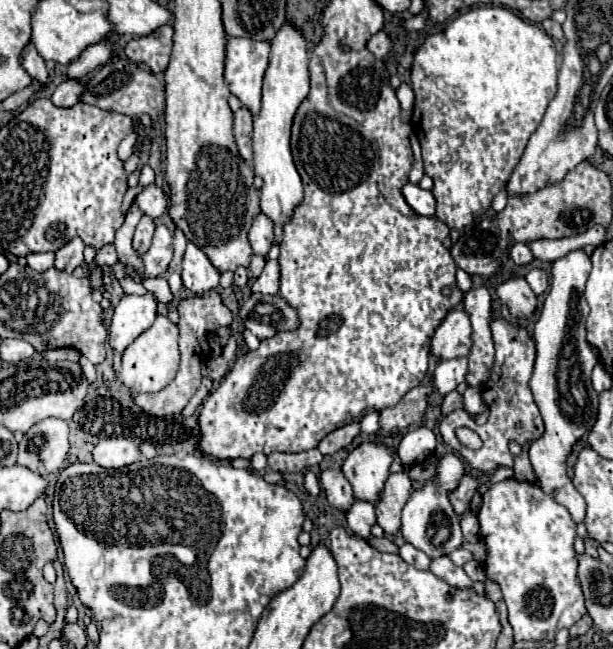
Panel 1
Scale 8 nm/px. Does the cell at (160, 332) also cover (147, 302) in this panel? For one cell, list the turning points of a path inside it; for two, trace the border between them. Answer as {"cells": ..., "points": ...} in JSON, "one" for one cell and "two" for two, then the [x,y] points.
{"cells":"two","points":[[115,371],[119,368],[123,351],[141,333],[144,333],[149,327],[153,326],[160,312]]}

